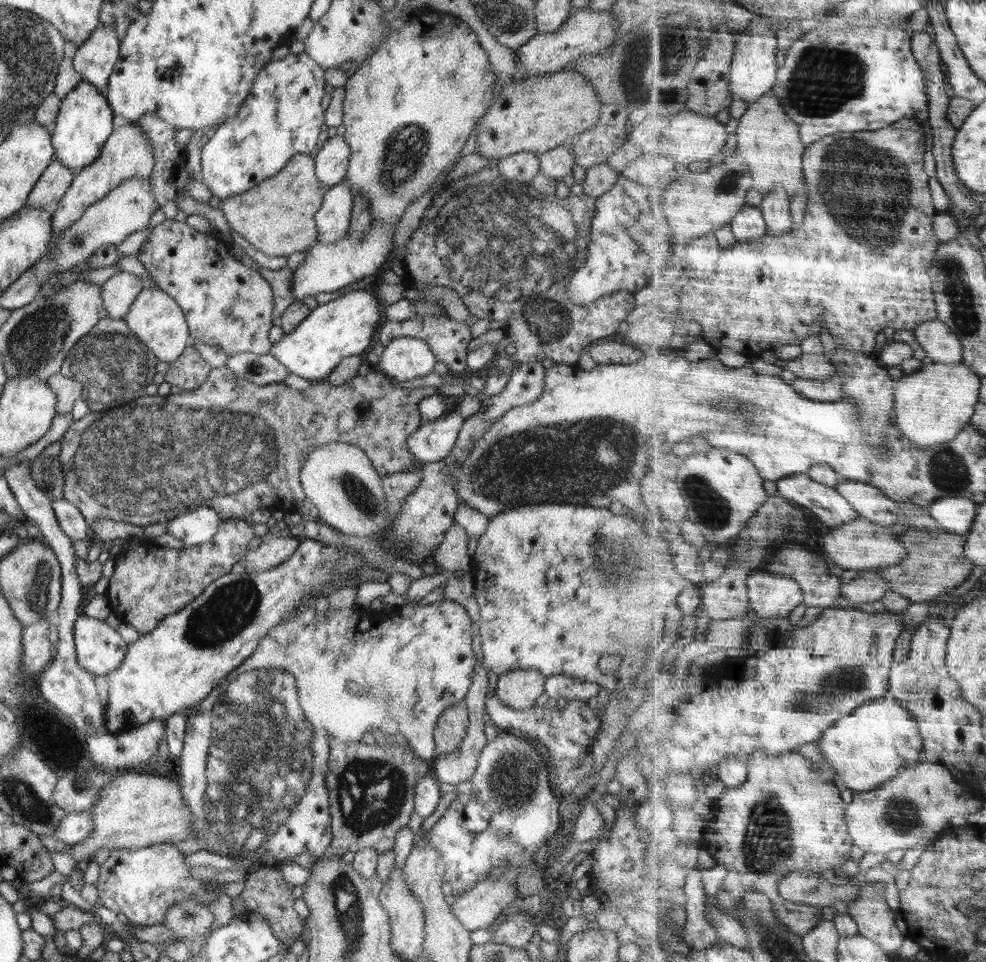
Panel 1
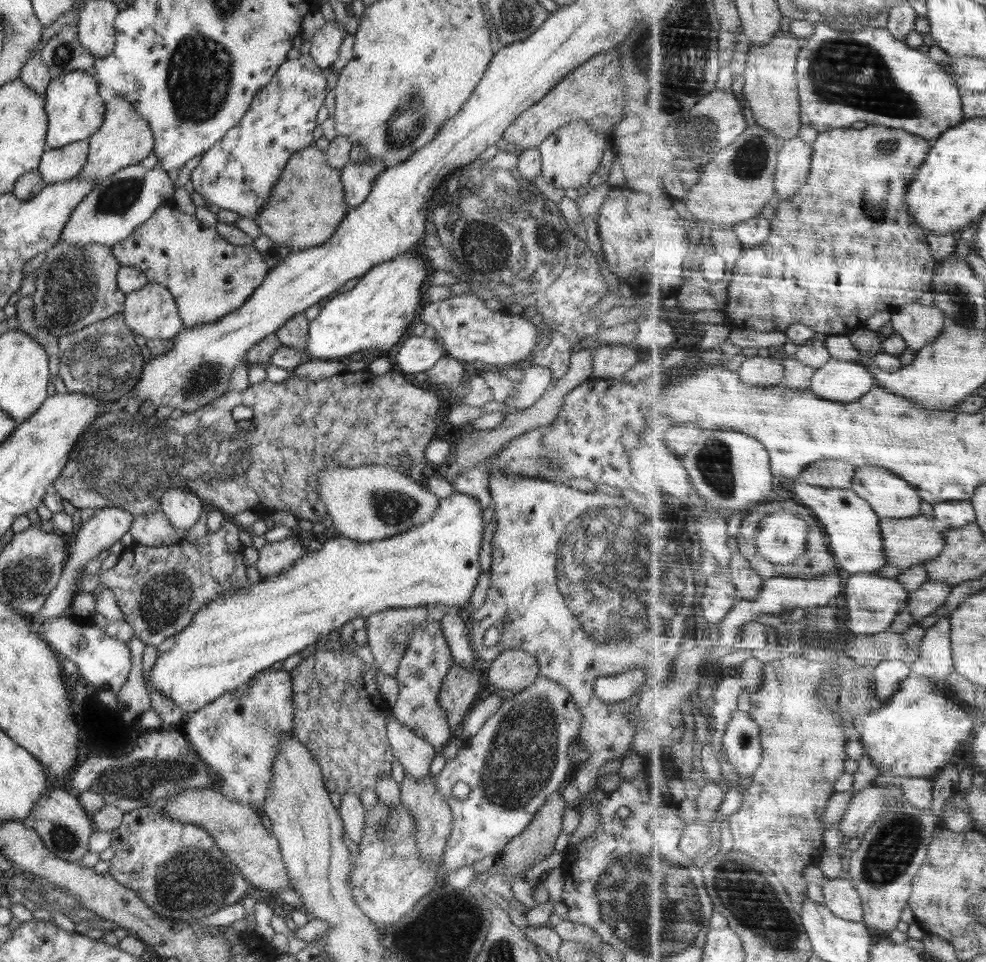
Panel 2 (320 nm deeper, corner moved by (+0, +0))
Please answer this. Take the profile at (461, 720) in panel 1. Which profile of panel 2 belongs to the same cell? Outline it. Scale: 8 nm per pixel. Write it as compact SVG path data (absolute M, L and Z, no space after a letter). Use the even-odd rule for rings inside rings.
M454 662L438 695L449 727L458 732L474 706L480 690L479 672Z

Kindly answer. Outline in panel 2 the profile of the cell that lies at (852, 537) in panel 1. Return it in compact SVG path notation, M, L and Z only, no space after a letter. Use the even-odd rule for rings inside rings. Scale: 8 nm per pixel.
M920 515L912 518L887 518L882 519L881 526L885 536L886 550L889 564L907 571L918 565L924 565L928 561L938 558L947 548L947 538L944 529L938 520L928 515Z

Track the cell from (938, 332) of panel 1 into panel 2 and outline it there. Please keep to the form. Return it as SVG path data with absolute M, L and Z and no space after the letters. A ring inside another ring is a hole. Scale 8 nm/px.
M914 302L894 311L895 334L907 340L909 348L920 352L936 342L948 328L948 319L940 307Z

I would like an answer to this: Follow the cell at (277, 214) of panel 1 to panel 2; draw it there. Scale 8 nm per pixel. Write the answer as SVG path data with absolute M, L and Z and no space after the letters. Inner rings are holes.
M310 146L295 152L286 163L264 208L254 218L255 223L271 241L293 251L324 244L349 209L341 173L327 163L327 156L318 147Z

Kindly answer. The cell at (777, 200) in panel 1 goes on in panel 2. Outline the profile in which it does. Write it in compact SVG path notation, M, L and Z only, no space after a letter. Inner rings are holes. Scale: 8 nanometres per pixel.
M800 137L783 144L777 171L777 196L781 202L789 199L808 182L813 169L815 144Z

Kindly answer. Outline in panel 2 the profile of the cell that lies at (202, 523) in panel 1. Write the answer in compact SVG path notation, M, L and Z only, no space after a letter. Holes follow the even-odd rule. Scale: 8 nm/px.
M172 487L161 496L161 510L172 526L187 532L194 524L206 505L191 490Z

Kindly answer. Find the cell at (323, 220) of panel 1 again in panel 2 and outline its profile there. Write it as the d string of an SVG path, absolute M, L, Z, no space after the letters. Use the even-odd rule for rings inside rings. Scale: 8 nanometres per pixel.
M377 158L363 163L346 163L340 175L349 208L359 205L369 194L375 178L386 168Z

